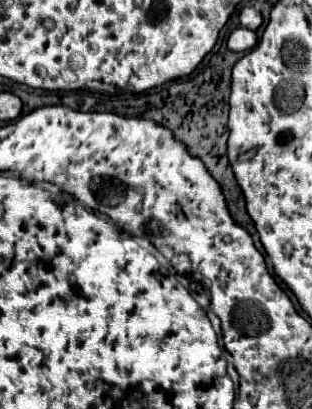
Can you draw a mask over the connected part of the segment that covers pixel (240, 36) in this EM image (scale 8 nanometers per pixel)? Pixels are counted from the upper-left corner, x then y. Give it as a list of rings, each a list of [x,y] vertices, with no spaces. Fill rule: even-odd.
[[[239,27],[235,29],[227,40],[227,47],[233,52],[247,52],[249,49],[253,49],[257,43],[257,35],[255,31],[251,29],[245,29],[245,27]]]

